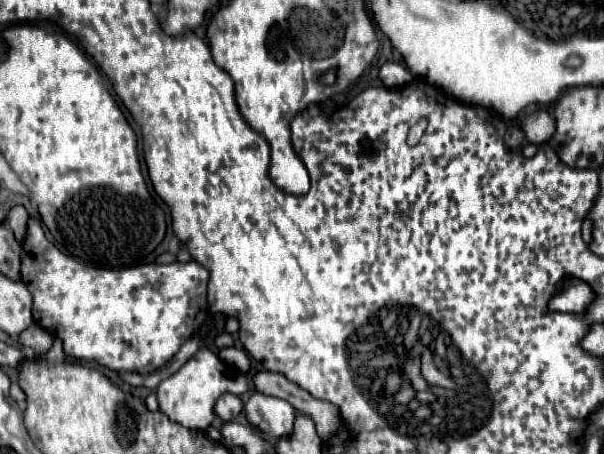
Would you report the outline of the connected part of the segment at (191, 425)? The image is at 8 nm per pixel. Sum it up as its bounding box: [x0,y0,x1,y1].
[156,349,248,429]

